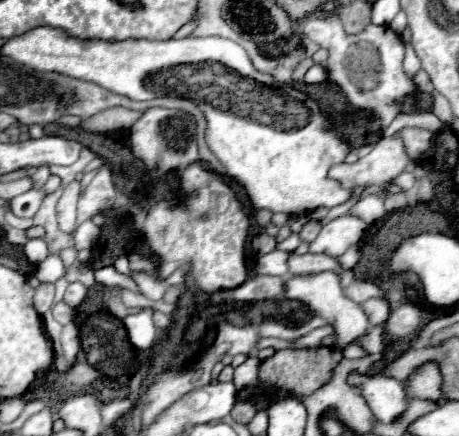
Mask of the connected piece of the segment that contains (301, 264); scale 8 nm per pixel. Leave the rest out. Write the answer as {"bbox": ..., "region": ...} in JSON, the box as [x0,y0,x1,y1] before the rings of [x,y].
{"bbox":[290,254,346,278],"region":[[[302,254],[302,256],[292,256],[290,258],[290,274],[300,276],[300,274],[320,274],[324,270],[332,270],[340,278],[346,274],[342,264],[336,258],[328,258],[326,254]]]}

